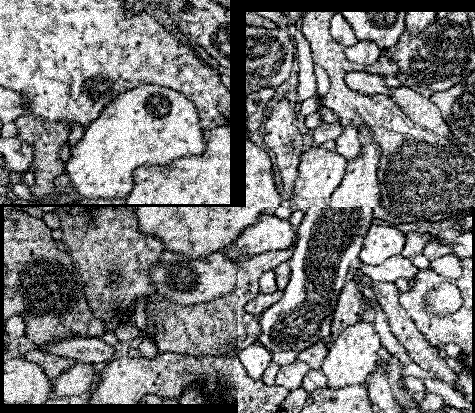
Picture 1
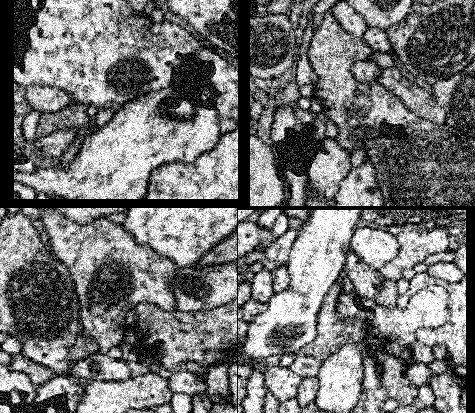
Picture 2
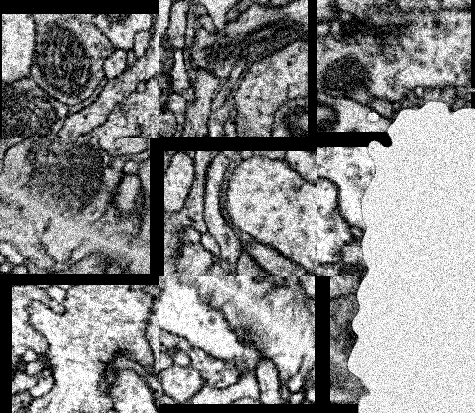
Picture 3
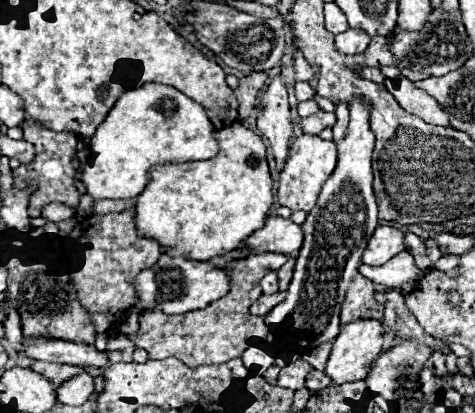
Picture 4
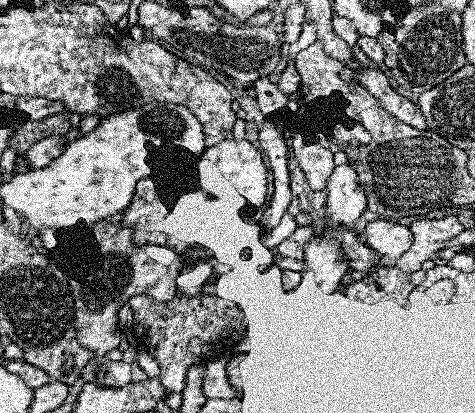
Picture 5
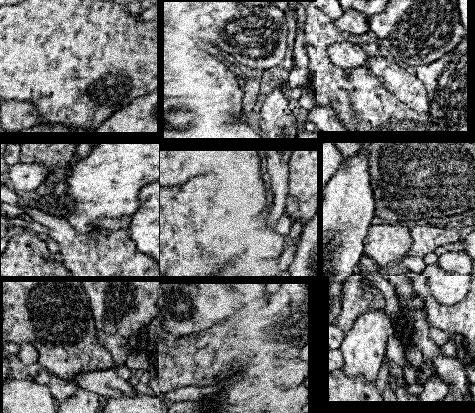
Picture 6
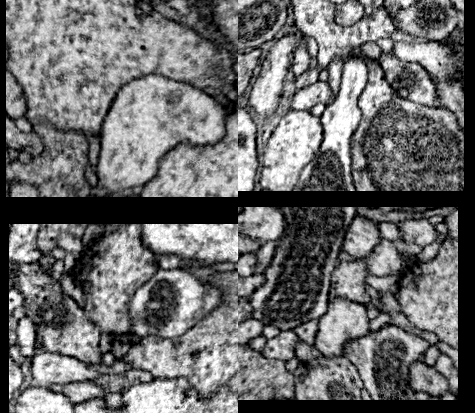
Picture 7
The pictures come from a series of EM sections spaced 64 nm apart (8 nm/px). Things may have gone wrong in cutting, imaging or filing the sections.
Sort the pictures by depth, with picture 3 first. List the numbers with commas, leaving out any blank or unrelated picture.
3, 5, 2, 6, 1, 4, 7

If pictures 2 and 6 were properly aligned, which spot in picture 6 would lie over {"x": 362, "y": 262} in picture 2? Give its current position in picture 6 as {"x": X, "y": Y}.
{"x": 374, "y": 257}

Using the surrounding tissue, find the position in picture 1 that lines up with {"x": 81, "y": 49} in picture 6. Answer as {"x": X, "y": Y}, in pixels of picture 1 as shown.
{"x": 72, "y": 43}

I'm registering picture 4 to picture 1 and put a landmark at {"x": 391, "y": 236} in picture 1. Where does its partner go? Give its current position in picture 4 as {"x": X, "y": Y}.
{"x": 394, "y": 237}

